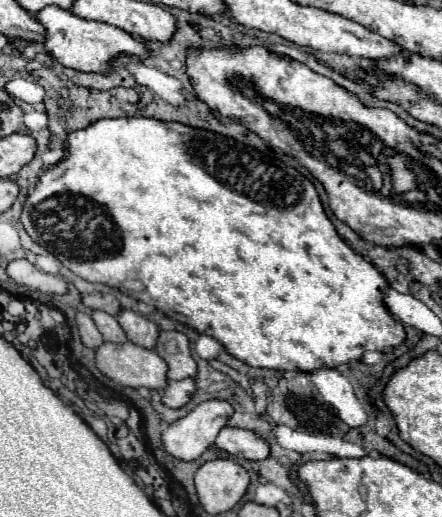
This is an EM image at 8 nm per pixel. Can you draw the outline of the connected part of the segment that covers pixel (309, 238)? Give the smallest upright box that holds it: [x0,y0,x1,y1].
[22,116,404,372]

